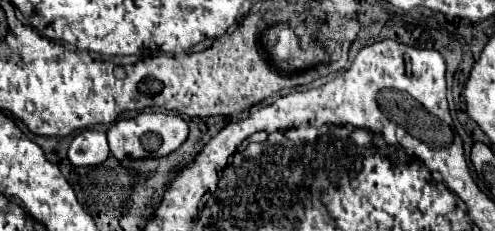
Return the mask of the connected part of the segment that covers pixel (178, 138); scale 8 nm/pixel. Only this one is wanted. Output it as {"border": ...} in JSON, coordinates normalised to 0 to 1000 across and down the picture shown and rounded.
{"border":[[[285,489],[269,515],[244,515],[224,541],[216,567],[216,610],[224,636],[224,671],[232,688],[297,688],[297,680],[333,680],[362,645],[378,602],[382,550],[362,498],[333,498],[333,489]]]}

